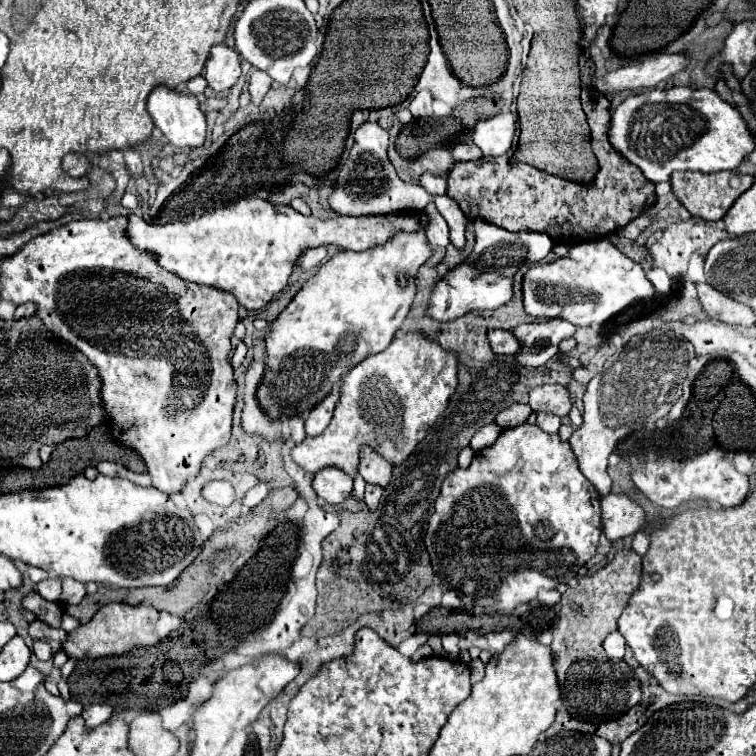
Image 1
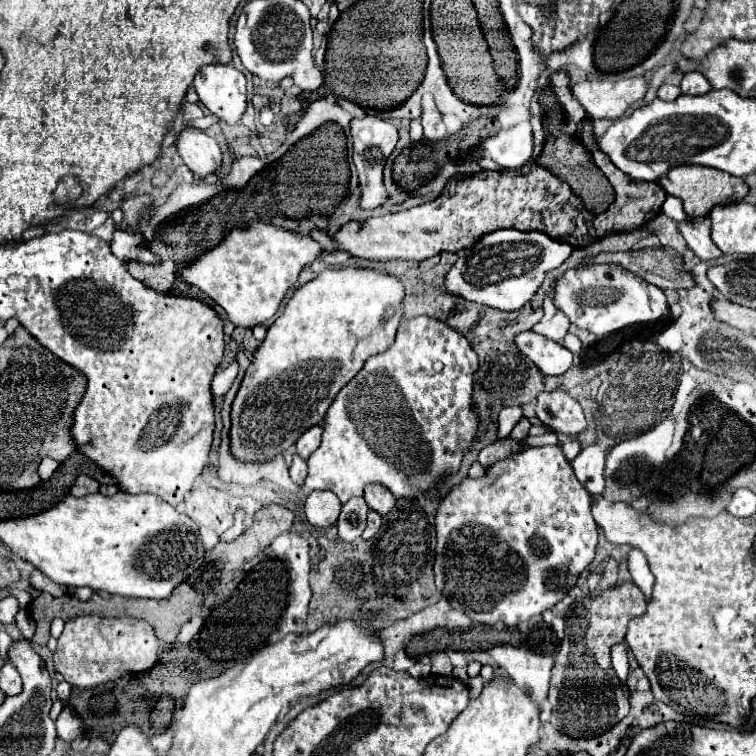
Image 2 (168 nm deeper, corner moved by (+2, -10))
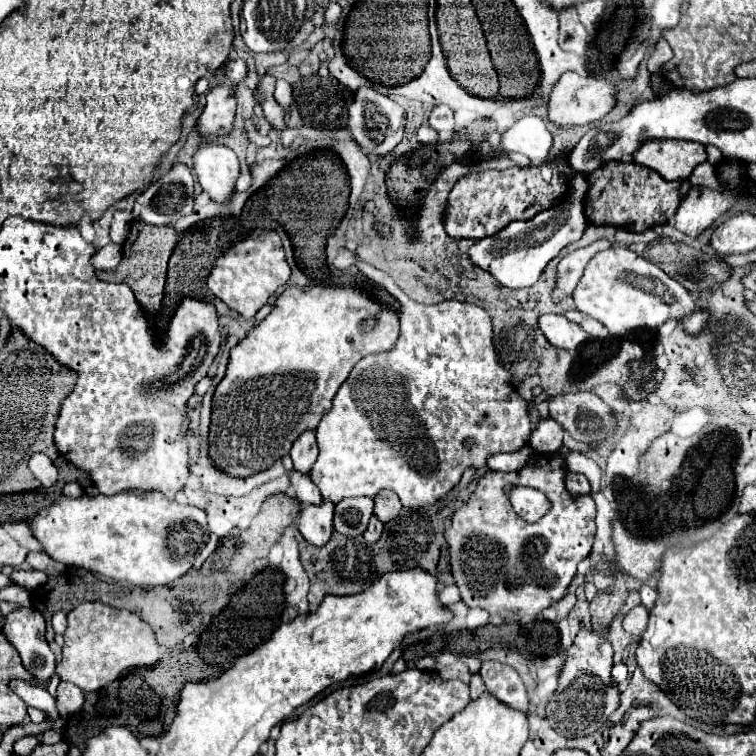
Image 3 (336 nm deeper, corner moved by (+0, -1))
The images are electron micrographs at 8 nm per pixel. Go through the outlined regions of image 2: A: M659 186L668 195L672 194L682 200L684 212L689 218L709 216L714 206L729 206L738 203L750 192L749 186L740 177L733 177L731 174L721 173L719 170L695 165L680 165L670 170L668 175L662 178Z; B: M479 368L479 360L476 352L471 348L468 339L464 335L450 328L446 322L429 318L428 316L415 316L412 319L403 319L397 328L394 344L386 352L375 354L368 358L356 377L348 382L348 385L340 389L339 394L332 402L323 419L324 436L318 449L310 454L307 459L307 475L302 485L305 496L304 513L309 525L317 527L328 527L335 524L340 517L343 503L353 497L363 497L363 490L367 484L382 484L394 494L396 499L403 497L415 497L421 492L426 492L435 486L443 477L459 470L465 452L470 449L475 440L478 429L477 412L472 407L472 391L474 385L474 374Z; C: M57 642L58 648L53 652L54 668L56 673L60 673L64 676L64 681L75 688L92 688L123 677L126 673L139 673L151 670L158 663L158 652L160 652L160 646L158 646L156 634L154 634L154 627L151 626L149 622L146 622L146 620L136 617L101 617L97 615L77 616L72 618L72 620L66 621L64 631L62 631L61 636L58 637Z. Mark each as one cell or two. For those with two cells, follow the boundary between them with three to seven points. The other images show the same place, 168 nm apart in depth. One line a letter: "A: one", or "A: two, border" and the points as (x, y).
A: one
B: two, border (306, 494), (317, 489), (327, 489), (331, 490), (343, 502)
C: one

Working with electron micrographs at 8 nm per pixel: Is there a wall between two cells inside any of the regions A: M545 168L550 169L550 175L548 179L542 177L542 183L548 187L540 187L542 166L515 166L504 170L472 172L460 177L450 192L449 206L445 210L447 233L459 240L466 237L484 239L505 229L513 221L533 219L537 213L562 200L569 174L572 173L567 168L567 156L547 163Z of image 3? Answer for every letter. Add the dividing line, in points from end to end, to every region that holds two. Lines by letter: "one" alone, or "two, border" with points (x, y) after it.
A: one

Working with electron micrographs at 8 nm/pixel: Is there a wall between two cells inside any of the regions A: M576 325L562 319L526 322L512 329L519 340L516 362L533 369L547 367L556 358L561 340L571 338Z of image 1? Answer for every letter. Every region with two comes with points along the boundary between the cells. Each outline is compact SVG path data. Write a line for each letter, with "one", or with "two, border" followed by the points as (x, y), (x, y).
A: one

